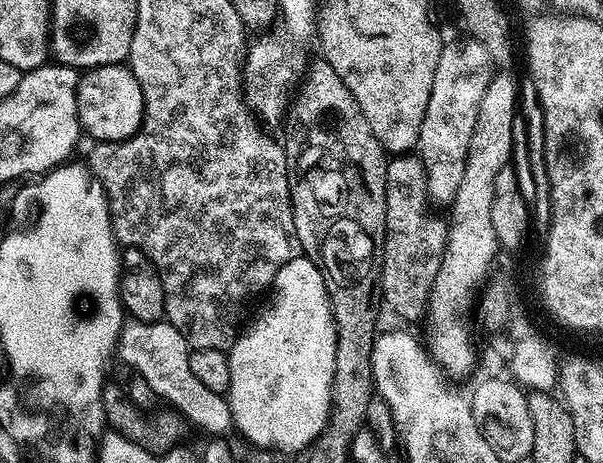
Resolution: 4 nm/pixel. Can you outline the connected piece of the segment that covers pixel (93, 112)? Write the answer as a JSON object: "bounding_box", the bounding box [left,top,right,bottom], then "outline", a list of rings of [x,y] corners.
{"bounding_box":[76,64,144,143],"outline":[[[127,64],[99,65],[96,69],[87,70],[80,80],[80,86],[76,89],[76,102],[80,115],[80,128],[85,134],[93,137],[93,142],[107,143],[110,141],[124,141],[140,129],[144,121],[144,96],[138,79],[134,79],[131,69]]]}

